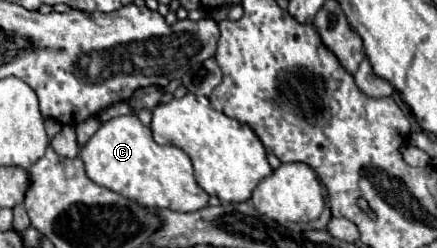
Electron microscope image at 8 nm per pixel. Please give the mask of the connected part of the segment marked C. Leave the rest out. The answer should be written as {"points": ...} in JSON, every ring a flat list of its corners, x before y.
{"points":[[135,115,113,117,101,123,97,133,87,141,79,157,85,163,87,175,101,187,107,187,143,207,159,207,191,213,209,203,209,195,197,185,189,155,173,145,157,145,151,129,141,125]]}

